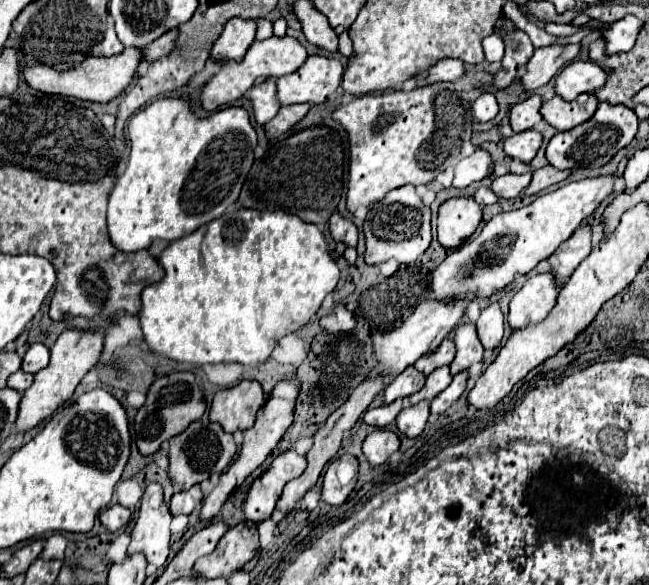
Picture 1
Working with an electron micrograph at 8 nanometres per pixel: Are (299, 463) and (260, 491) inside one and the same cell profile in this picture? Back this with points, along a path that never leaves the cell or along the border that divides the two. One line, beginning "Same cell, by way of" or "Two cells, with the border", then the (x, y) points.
Same cell, by way of (276, 473)

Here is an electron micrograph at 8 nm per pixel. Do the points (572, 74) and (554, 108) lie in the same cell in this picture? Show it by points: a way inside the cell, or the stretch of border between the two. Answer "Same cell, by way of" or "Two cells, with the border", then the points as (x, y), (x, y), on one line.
Two cells, with the border (555, 95), (562, 97), (565, 101), (574, 101), (579, 95), (582, 95), (583, 93), (594, 94)

